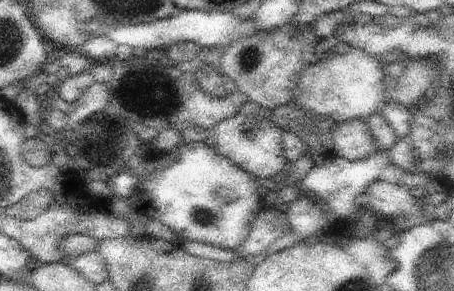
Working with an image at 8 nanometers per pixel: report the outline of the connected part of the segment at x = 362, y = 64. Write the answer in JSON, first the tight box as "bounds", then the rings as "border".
{"bounds":[294,49,388,123],"border":[[[350,49],[346,55],[328,53],[322,55],[300,79],[294,89],[294,103],[304,107],[308,113],[332,119],[334,123],[344,123],[352,119],[368,119],[378,111],[378,105],[388,97],[384,87],[386,71],[380,59],[360,51]]]}

